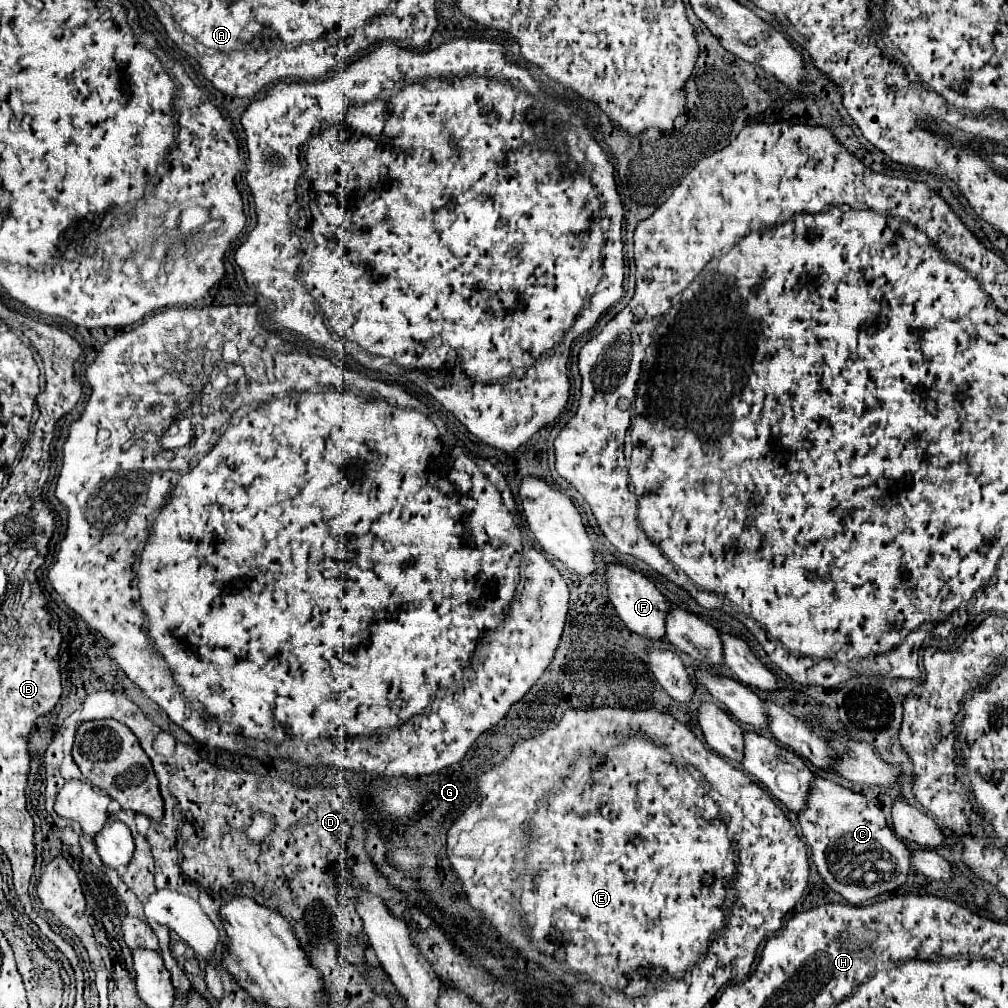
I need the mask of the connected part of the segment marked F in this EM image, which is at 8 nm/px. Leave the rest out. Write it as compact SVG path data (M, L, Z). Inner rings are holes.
M608 565L606 581L608 581L610 601L612 601L618 617L624 621L624 625L632 633L638 633L650 641L658 641L658 639L666 637L666 621L664 619L670 611L670 605L668 605L666 597L656 589L652 579L648 579L642 573L630 571L628 567L622 567L622 565Z

